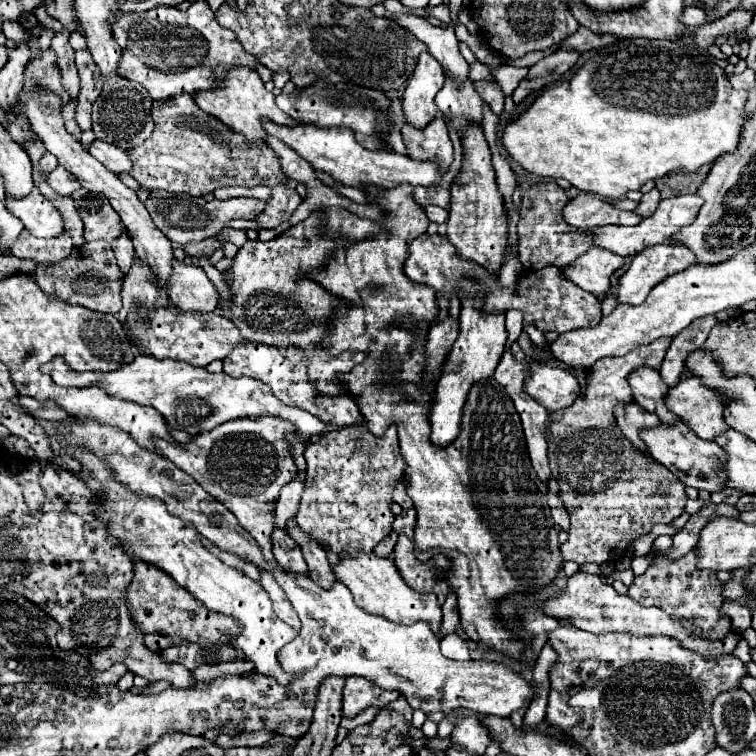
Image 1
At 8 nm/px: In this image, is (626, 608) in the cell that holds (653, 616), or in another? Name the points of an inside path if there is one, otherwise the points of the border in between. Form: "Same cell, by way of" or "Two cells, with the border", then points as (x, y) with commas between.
Same cell, by way of (639, 615)

